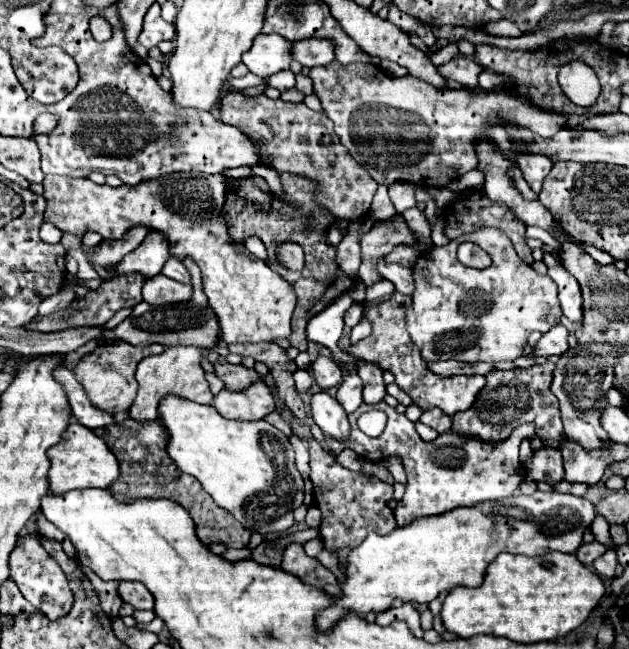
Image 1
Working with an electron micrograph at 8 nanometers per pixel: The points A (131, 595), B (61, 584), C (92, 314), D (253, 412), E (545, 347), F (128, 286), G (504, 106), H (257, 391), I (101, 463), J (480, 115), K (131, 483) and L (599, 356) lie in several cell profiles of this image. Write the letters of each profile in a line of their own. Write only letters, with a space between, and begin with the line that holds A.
A
B
C F
D H
E
G J
I
K
L

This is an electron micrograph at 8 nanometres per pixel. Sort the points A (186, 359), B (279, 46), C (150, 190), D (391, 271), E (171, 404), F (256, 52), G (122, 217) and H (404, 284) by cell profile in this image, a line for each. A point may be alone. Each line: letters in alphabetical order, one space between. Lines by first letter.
A
B F
C G
D H
E

